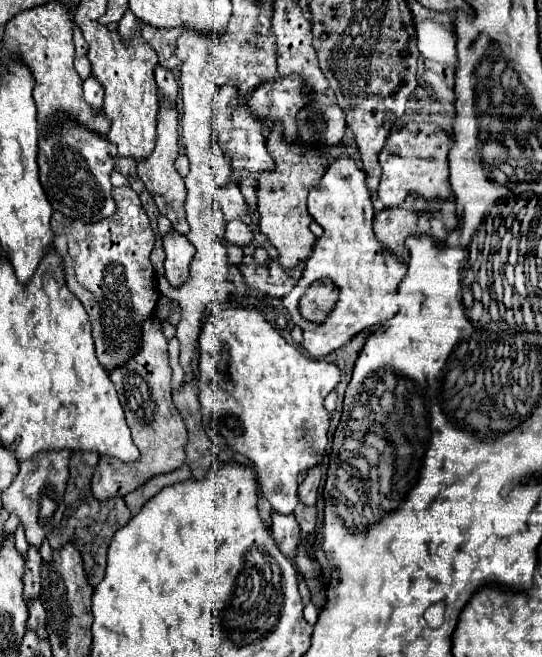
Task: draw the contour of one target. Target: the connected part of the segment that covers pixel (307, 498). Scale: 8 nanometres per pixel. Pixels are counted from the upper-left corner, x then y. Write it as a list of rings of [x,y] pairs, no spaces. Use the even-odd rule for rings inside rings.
[[[313,466],[313,468],[307,472],[305,482],[303,482],[303,484],[299,486],[299,490],[297,490],[297,496],[299,496],[299,500],[301,500],[303,504],[315,506],[319,482],[321,482],[321,468],[319,468],[319,466]]]

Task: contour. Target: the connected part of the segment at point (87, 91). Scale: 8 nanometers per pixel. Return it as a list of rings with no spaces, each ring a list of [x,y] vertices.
[[[87,78],[85,82],[83,82],[83,94],[85,94],[85,102],[89,104],[89,106],[93,106],[93,108],[101,108],[103,106],[103,96],[105,96],[105,92],[103,92],[103,86],[99,84],[99,80],[97,78]]]

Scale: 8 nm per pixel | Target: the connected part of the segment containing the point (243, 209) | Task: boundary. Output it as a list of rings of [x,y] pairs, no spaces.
[[[229,182],[229,184],[225,184],[225,186],[217,192],[215,202],[217,202],[219,212],[223,212],[223,216],[225,216],[227,222],[233,220],[233,218],[241,218],[243,222],[251,224],[253,216],[251,216],[249,210],[247,210],[245,198],[243,198],[243,194],[241,194],[237,182]]]

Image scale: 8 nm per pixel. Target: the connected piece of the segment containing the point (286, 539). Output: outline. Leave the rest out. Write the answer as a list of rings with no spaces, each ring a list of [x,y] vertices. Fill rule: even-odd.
[[[273,512],[271,514],[271,532],[277,538],[277,544],[281,548],[281,552],[293,560],[297,546],[299,546],[299,524],[295,520],[293,514],[279,514]]]

